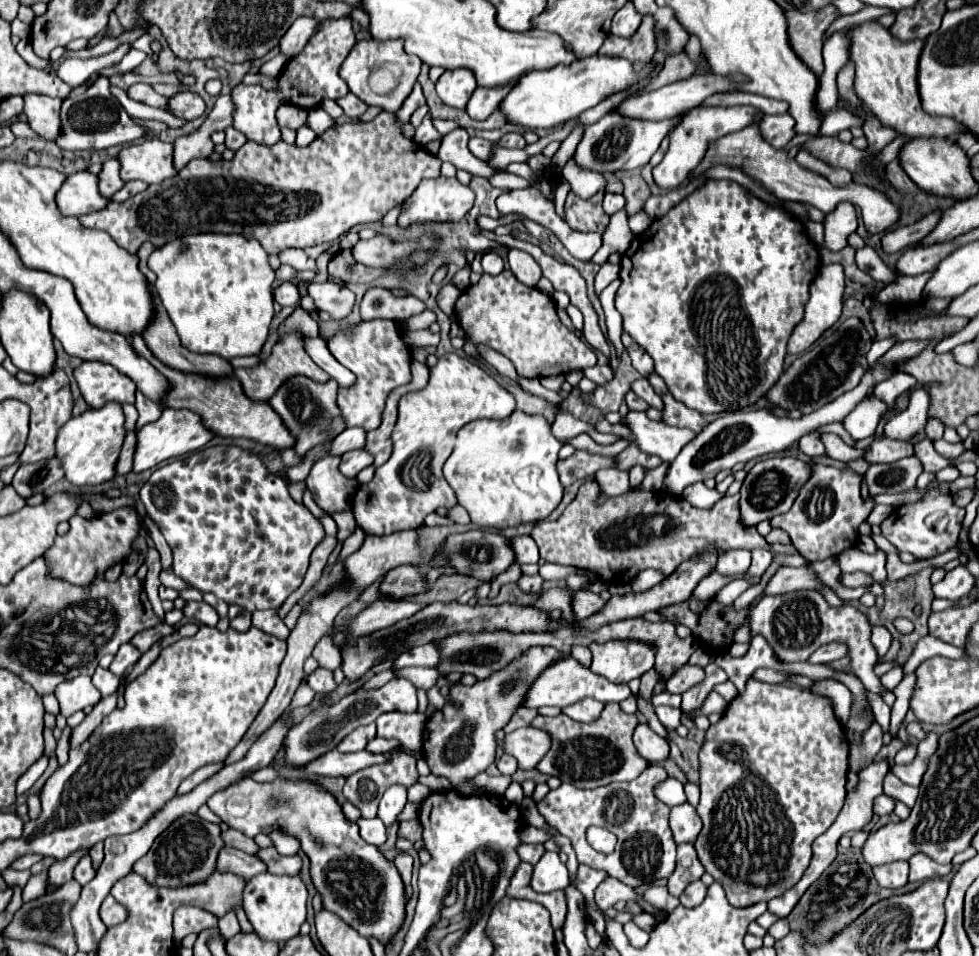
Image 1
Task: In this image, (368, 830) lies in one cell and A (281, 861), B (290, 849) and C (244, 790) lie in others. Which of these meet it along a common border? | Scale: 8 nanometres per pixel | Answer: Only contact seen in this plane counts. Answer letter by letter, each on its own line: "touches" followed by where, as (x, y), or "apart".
A: apart
B: apart
C: touches (363, 838)

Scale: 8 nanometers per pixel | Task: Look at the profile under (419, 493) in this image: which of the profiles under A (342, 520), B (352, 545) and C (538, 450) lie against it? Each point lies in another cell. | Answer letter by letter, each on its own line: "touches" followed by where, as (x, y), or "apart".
A: touches (353, 518)
B: touches (361, 529)
C: touches (454, 445)

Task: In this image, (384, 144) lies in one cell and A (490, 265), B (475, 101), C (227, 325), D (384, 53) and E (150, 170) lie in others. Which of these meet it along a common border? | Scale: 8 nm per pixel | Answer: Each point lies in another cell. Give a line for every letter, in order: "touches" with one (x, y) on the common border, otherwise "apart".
A: apart
B: apart
C: touches (221, 233)
D: touches (389, 111)
E: touches (165, 180)

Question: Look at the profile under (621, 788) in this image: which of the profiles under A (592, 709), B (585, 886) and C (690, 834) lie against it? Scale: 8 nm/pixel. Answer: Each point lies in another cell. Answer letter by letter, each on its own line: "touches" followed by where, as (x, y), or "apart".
A: apart
B: touches (595, 868)
C: touches (670, 829)

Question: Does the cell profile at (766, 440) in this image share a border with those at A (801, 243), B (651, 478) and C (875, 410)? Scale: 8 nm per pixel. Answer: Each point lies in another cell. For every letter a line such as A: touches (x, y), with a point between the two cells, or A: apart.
A: touches (732, 410)
B: touches (665, 476)
C: touches (856, 405)

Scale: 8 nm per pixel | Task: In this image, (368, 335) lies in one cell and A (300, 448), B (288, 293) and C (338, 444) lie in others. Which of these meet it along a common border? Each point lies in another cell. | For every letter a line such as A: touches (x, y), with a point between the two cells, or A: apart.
A: touches (339, 410)
B: apart
C: touches (359, 427)

